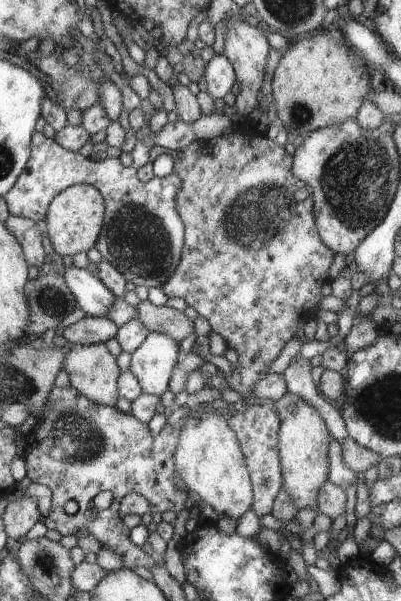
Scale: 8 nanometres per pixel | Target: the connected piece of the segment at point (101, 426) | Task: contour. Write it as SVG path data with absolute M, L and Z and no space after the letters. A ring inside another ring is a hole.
M55 386L42 414L43 417L37 420L30 433L23 435L26 442L23 457L26 461L26 476L29 477L29 481L47 485L52 491L50 513L45 519L47 529L55 529L62 536L75 534L78 529L86 529L97 538L103 548L112 549L121 557L123 568L131 570L135 567L145 567L151 570L156 565L156 556L150 556L131 542L129 538L131 531L121 522L120 501L128 493L139 494L150 503L151 514L164 511L178 512L193 506L202 506L195 495L189 491L178 491L173 484L173 475L176 473L174 453L181 430L190 415L189 405L174 407L173 414L167 419L160 434L151 433L147 424L135 419L130 413L92 402L71 387L59 389ZM100 491L111 491L114 497L112 504L106 510L97 509L93 504L93 498ZM67 501L77 503L79 509L76 513L65 512L63 505Z

